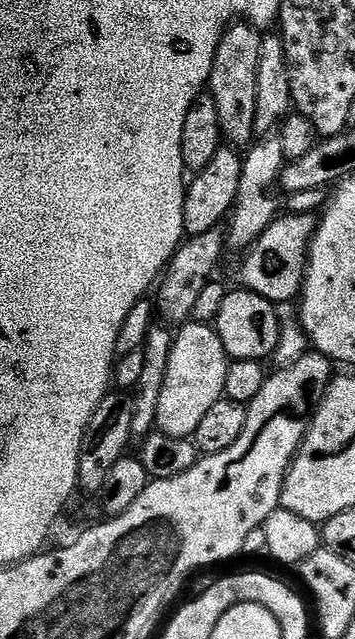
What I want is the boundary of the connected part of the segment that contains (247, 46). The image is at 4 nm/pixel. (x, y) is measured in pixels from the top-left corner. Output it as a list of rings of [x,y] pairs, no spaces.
[[[235,23],[223,34],[216,47],[208,93],[214,97],[216,111],[219,112],[221,136],[234,147],[249,146],[256,137],[256,62],[260,59],[262,39],[263,34],[255,26]]]

